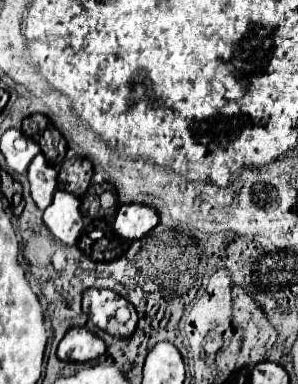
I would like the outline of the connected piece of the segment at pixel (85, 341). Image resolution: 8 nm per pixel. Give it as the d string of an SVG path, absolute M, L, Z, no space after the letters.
M82 326L70 328L58 346L58 358L64 362L88 362L102 356L104 352L104 340Z

